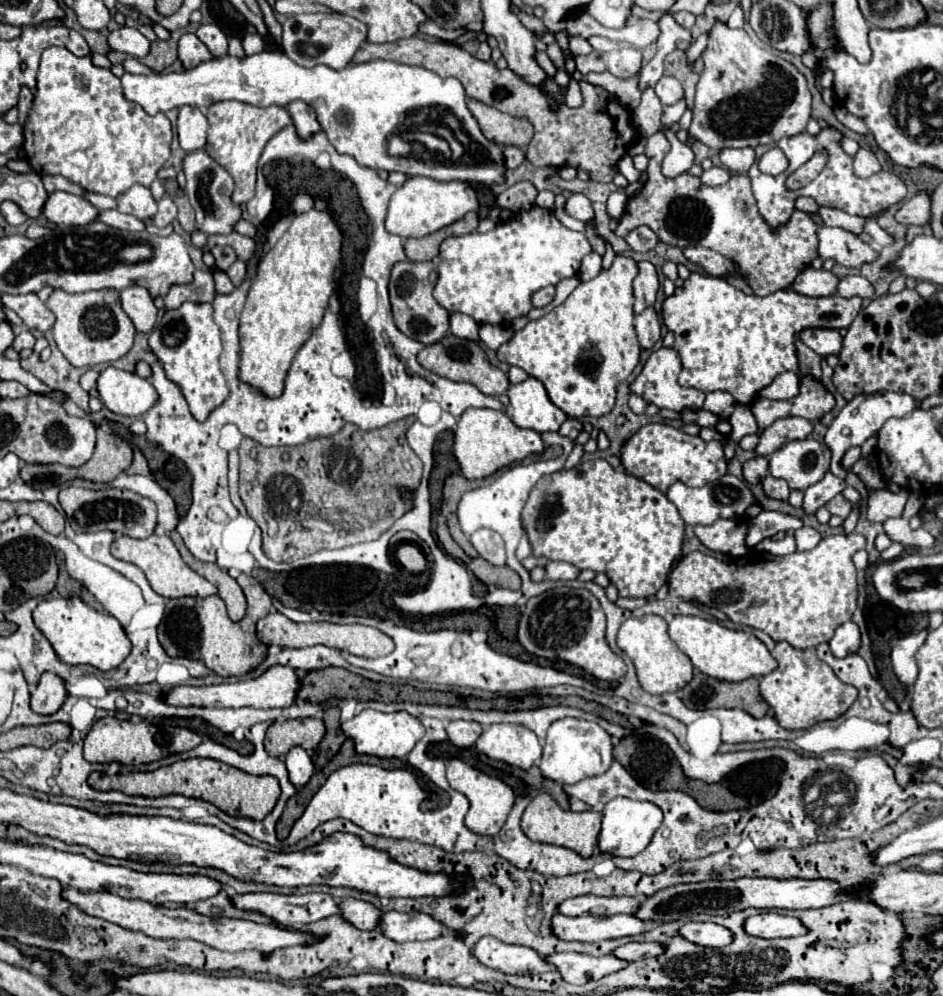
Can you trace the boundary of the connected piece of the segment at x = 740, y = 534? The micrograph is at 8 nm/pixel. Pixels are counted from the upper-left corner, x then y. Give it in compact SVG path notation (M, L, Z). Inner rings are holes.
M716 520L710 526L694 526L694 534L698 540L712 552L720 552L732 558L740 558L748 554L746 546L748 524L742 520Z

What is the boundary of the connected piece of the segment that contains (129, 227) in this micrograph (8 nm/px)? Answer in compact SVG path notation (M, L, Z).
M100 210L100 216L98 216L100 222L112 226L112 228L120 228L120 230L126 230L126 232L140 232L144 230L144 222L130 216L130 214L122 214L118 210Z

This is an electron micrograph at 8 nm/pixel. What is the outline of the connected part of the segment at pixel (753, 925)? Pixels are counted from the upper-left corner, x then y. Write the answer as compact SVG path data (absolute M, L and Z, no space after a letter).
M764 912L758 916L750 916L744 922L744 932L760 938L792 938L804 934L806 928L800 924L798 918Z

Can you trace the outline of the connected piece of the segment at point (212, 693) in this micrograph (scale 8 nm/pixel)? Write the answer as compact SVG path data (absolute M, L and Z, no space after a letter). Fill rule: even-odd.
M272 666L258 678L214 684L214 686L176 686L164 700L172 706L204 706L204 708L288 708L296 702L296 692L300 690L300 680L296 672L288 666Z

